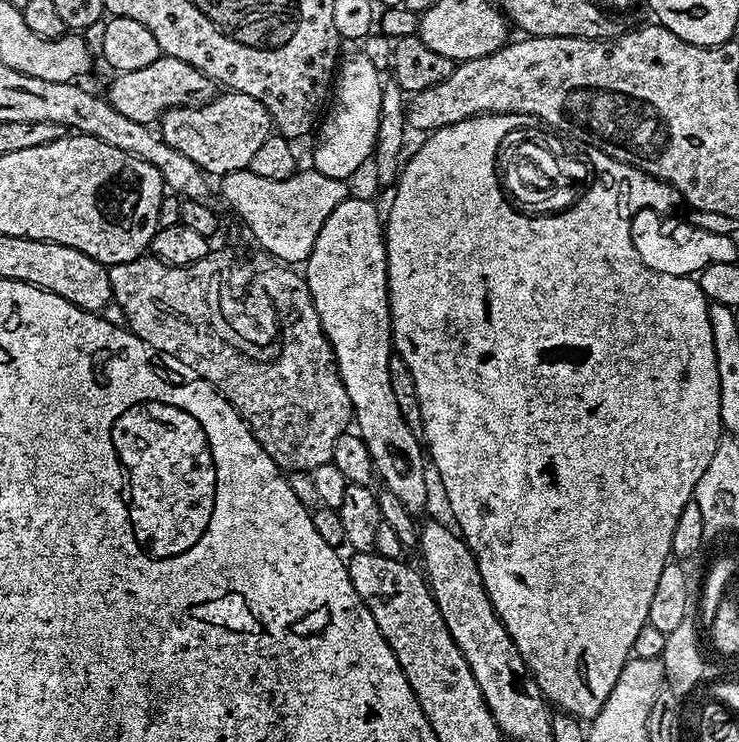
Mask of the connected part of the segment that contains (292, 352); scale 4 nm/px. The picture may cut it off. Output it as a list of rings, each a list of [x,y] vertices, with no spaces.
[[[228,248],[221,252],[209,251],[208,255],[202,257],[200,261],[188,265],[168,264],[167,261],[157,259],[152,254],[139,256],[136,260],[113,264],[108,268],[108,277],[112,287],[112,299],[122,306],[126,314],[126,327],[129,332],[133,332],[143,344],[147,344],[153,353],[161,352],[164,356],[169,356],[172,360],[177,360],[184,368],[189,368],[192,374],[199,379],[206,381],[222,393],[226,402],[234,406],[234,410],[248,424],[249,430],[254,434],[254,438],[270,454],[270,458],[285,473],[307,472],[312,473],[318,466],[332,463],[334,454],[334,442],[343,432],[349,431],[353,423],[352,403],[346,394],[346,386],[342,382],[340,372],[336,368],[336,355],[332,349],[332,344],[328,340],[328,335],[322,330],[322,322],[318,318],[318,310],[314,306],[314,298],[308,289],[308,281],[303,275],[300,276],[295,267],[285,266],[277,262],[267,254],[260,256],[232,256]]]

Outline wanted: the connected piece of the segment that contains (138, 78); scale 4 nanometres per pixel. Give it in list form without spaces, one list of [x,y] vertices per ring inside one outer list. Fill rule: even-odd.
[[[163,54],[150,62],[150,66],[142,66],[142,70],[118,72],[111,78],[112,85],[106,91],[106,98],[114,110],[118,110],[118,114],[126,114],[126,118],[134,118],[134,122],[149,126],[155,125],[158,118],[171,108],[209,104],[218,92],[216,81],[194,70],[190,62],[182,62],[182,58],[170,58]]]

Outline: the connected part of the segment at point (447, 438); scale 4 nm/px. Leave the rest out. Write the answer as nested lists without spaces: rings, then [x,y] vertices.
[[[489,114],[489,115],[486,115],[486,116],[471,116],[471,117],[470,117],[470,118],[466,118],[466,119],[465,119],[465,120],[463,120],[463,121],[462,121],[462,122],[454,122],[454,123],[453,123],[453,124],[451,124],[451,125],[450,125],[450,126],[446,126],[446,127],[445,127],[445,128],[437,128],[437,129],[436,129],[436,131],[435,131],[435,132],[433,132],[433,133],[431,133],[431,135],[429,135],[429,136],[428,136],[428,137],[427,137],[427,139],[425,139],[425,140],[428,140],[428,141],[426,141],[426,142],[425,142],[425,144],[424,144],[424,145],[422,145],[422,146],[421,146],[421,148],[420,148],[420,149],[418,149],[418,150],[417,150],[417,152],[416,152],[416,153],[414,153],[414,154],[413,154],[413,156],[412,156],[412,157],[410,157],[410,158],[409,158],[409,156],[408,156],[408,157],[407,157],[407,160],[406,160],[406,163],[405,163],[405,164],[404,164],[404,165],[403,165],[403,168],[402,168],[402,171],[401,171],[401,172],[400,172],[400,173],[399,173],[399,177],[398,177],[398,183],[397,183],[397,184],[396,184],[396,185],[395,185],[395,188],[394,188],[394,191],[395,191],[395,190],[396,190],[396,197],[394,197],[394,198],[393,198],[393,200],[392,200],[392,209],[390,209],[390,210],[389,210],[389,212],[386,212],[386,243],[387,243],[387,246],[388,246],[388,309],[389,309],[389,310],[391,310],[391,312],[392,312],[392,347],[393,347],[393,349],[394,349],[394,352],[395,352],[395,355],[398,355],[398,356],[400,356],[400,357],[401,357],[401,358],[403,358],[403,360],[404,360],[404,361],[405,361],[405,362],[406,362],[406,366],[410,366],[410,374],[414,374],[414,382],[415,382],[415,383],[416,383],[416,397],[417,397],[417,398],[418,398],[418,402],[419,402],[419,403],[420,403],[420,409],[421,409],[421,410],[422,410],[422,422],[423,422],[423,423],[424,423],[424,434],[423,434],[423,437],[422,437],[422,440],[423,440],[423,443],[424,443],[424,444],[425,444],[425,445],[426,445],[426,452],[427,452],[427,455],[428,455],[428,456],[429,456],[429,457],[430,457],[430,464],[431,464],[431,467],[432,467],[432,464],[433,464],[433,466],[434,466],[434,467],[436,467],[436,472],[437,472],[437,474],[438,474],[438,475],[440,475],[440,484],[441,484],[441,486],[442,486],[442,487],[444,487],[444,496],[445,496],[445,498],[446,498],[446,499],[448,499],[448,508],[449,508],[449,510],[450,510],[450,511],[452,511],[452,516],[453,516],[453,518],[454,518],[454,519],[456,519],[456,524],[457,524],[457,525],[456,525],[456,524],[455,524],[455,527],[456,527],[456,528],[457,528],[457,529],[458,529],[458,532],[459,532],[459,535],[460,535],[460,536],[461,536],[461,537],[462,537],[462,538],[463,538],[463,539],[464,539],[464,541],[465,541],[465,542],[467,542],[467,543],[468,543],[468,548],[469,548],[469,549],[470,549],[470,551],[472,551],[472,552],[473,552],[473,553],[474,553],[474,555],[475,555],[475,556],[476,556],[476,565],[477,565],[477,566],[478,566],[478,570],[479,570],[479,571],[480,571],[480,582],[481,582],[481,584],[483,584],[483,585],[484,585],[484,592],[485,592],[485,593],[486,593],[486,594],[487,594],[487,595],[488,595],[488,597],[489,597],[489,598],[490,598],[490,602],[491,602],[491,603],[492,603],[492,608],[493,608],[493,610],[495,610],[495,612],[496,612],[496,616],[497,616],[497,618],[498,618],[498,619],[500,619],[500,621],[501,621],[501,622],[502,622],[502,626],[503,626],[503,627],[504,627],[504,629],[505,629],[505,630],[507,630],[507,632],[508,632],[508,633],[509,633],[509,634],[510,634],[510,638],[511,638],[511,639],[512,639],[512,641],[513,641],[513,642],[514,642],[514,646],[518,646],[518,654],[522,654],[522,658],[523,658],[523,659],[524,659],[524,661],[525,661],[525,662],[526,662],[526,666],[527,666],[527,667],[528,667],[528,670],[529,670],[529,672],[531,672],[531,673],[532,673],[532,676],[533,676],[533,677],[534,677],[534,679],[535,679],[535,680],[536,680],[536,685],[537,685],[537,686],[539,686],[539,688],[540,688],[540,689],[541,689],[541,690],[542,690],[542,694],[543,694],[543,695],[544,695],[544,699],[545,699],[545,700],[547,700],[547,701],[548,701],[548,703],[549,703],[549,705],[552,705],[552,706],[555,706],[555,707],[556,707],[556,708],[557,708],[557,709],[559,709],[559,711],[560,711],[560,712],[561,712],[561,713],[568,713],[568,714],[569,714],[569,715],[571,715],[571,716],[574,716],[574,717],[577,717],[577,718],[579,718],[579,719],[580,719],[580,720],[581,720],[581,721],[584,721],[584,722],[588,722],[588,721],[591,721],[591,719],[592,719],[592,717],[593,717],[593,716],[597,716],[597,715],[598,715],[598,713],[599,713],[599,712],[600,712],[600,711],[601,711],[601,710],[602,710],[602,706],[603,706],[603,705],[604,705],[604,703],[605,703],[605,702],[606,702],[606,698],[610,698],[610,690],[614,690],[614,682],[618,682],[618,674],[622,674],[622,670],[623,670],[623,669],[624,669],[624,665],[625,665],[625,664],[627,664],[627,663],[628,663],[628,661],[629,661],[629,659],[630,659],[630,657],[631,657],[631,656],[632,656],[632,655],[633,655],[633,653],[632,653],[632,647],[633,647],[633,646],[634,646],[634,640],[635,640],[635,638],[636,638],[636,637],[637,637],[637,635],[638,635],[638,632],[639,632],[639,630],[641,630],[641,629],[642,629],[642,628],[643,628],[643,626],[645,626],[645,624],[647,624],[647,622],[648,622],[648,611],[649,611],[649,610],[650,610],[650,598],[654,598],[654,586],[658,586],[658,578],[659,578],[659,577],[660,577],[660,575],[661,575],[661,574],[662,574],[662,570],[663,570],[663,569],[664,569],[664,568],[665,568],[665,567],[666,567],[666,566],[667,566],[667,565],[668,565],[668,563],[669,563],[669,562],[670,562],[670,557],[671,557],[671,555],[672,555],[672,550],[671,550],[671,538],[673,538],[673,537],[674,537],[674,528],[675,528],[675,526],[676,526],[676,525],[677,525],[677,523],[678,523],[678,518],[679,518],[679,515],[680,515],[680,514],[682,514],[682,510],[683,510],[683,507],[684,507],[684,506],[686,506],[686,504],[687,504],[687,503],[688,503],[688,501],[691,501],[691,500],[692,500],[692,499],[693,499],[693,492],[694,492],[694,490],[695,490],[695,483],[696,483],[696,481],[697,481],[697,480],[698,480],[698,478],[700,478],[700,476],[701,476],[701,474],[702,474],[702,472],[703,472],[703,470],[704,470],[704,468],[706,468],[706,466],[708,466],[708,463],[709,463],[709,462],[710,462],[710,458],[712,458],[712,456],[713,456],[713,455],[714,455],[714,452],[715,452],[715,450],[716,450],[716,448],[717,448],[717,446],[718,446],[718,445],[719,445],[719,442],[720,442],[720,439],[721,439],[721,437],[722,437],[722,425],[721,425],[721,423],[720,423],[720,391],[719,391],[719,390],[718,390],[718,362],[717,362],[717,361],[716,361],[716,359],[715,359],[715,358],[714,358],[714,334],[713,334],[713,333],[712,333],[712,331],[711,331],[711,330],[710,330],[710,318],[709,318],[709,317],[708,317],[708,305],[709,305],[709,303],[710,303],[710,301],[709,301],[709,299],[708,299],[708,297],[707,297],[707,296],[705,296],[705,295],[704,295],[704,291],[702,291],[702,289],[700,289],[700,282],[699,282],[699,279],[696,279],[696,278],[693,278],[693,277],[692,277],[692,276],[691,276],[691,275],[689,275],[689,276],[679,276],[679,275],[678,275],[678,274],[664,274],[664,273],[659,273],[659,272],[658,272],[658,271],[656,271],[656,270],[652,270],[652,269],[650,269],[650,268],[649,268],[649,266],[646,266],[646,264],[645,264],[645,263],[644,263],[644,262],[642,262],[642,260],[641,260],[641,259],[640,259],[640,258],[639,258],[639,256],[638,256],[638,252],[637,252],[637,250],[635,250],[635,248],[634,248],[634,242],[632,242],[632,241],[631,241],[631,220],[632,220],[632,215],[633,215],[633,213],[634,213],[634,212],[636,212],[636,210],[637,210],[637,209],[639,209],[639,208],[646,208],[646,207],[650,207],[650,208],[655,208],[655,209],[657,209],[657,210],[665,210],[665,209],[664,209],[664,208],[672,208],[672,207],[674,207],[674,206],[675,206],[675,204],[676,204],[676,203],[677,203],[677,204],[678,204],[678,205],[679,205],[679,204],[680,204],[680,203],[681,203],[681,200],[682,200],[682,197],[681,197],[681,195],[680,195],[680,193],[679,193],[679,192],[677,192],[677,191],[676,191],[676,189],[675,189],[675,188],[673,188],[673,187],[672,187],[672,185],[670,185],[670,184],[667,184],[667,182],[665,182],[665,181],[664,181],[664,180],[656,180],[656,179],[655,179],[655,178],[654,178],[654,177],[653,177],[653,176],[651,176],[651,175],[650,175],[650,174],[646,174],[646,173],[645,173],[645,172],[643,172],[643,171],[642,171],[642,170],[638,170],[638,169],[637,169],[637,168],[635,168],[635,167],[634,167],[634,166],[630,166],[630,165],[629,165],[629,164],[623,164],[623,163],[622,163],[622,162],[618,162],[618,161],[617,161],[617,160],[615,160],[615,159],[614,159],[614,158],[610,158],[610,157],[609,157],[609,156],[607,156],[607,155],[606,155],[606,154],[605,154],[605,152],[600,152],[600,151],[598,151],[598,149],[596,149],[596,148],[594,148],[594,147],[589,147],[589,148],[588,148],[588,149],[587,149],[587,152],[586,152],[586,159],[588,159],[588,160],[589,160],[589,162],[590,162],[590,163],[592,163],[592,172],[593,172],[593,173],[594,173],[594,177],[595,177],[595,176],[596,176],[596,181],[594,181],[594,182],[593,182],[593,184],[592,184],[592,185],[590,185],[590,184],[591,184],[591,183],[589,183],[589,184],[588,184],[588,185],[587,185],[587,187],[585,187],[585,188],[584,188],[584,189],[583,189],[583,192],[582,192],[582,195],[581,195],[581,196],[580,196],[580,197],[579,197],[579,199],[577,199],[577,200],[576,200],[576,201],[575,201],[575,203],[573,203],[573,204],[572,204],[572,205],[571,205],[571,206],[568,206],[568,207],[572,207],[572,206],[573,206],[573,208],[568,208],[568,209],[566,209],[566,210],[565,210],[565,212],[560,212],[560,213],[558,213],[558,214],[557,214],[557,216],[544,216],[544,215],[548,215],[548,214],[525,214],[525,213],[524,213],[524,212],[523,212],[523,211],[520,211],[520,210],[517,210],[517,209],[516,209],[516,208],[515,208],[515,207],[513,207],[513,205],[512,205],[512,204],[511,204],[511,203],[509,203],[509,201],[508,201],[508,200],[507,200],[507,199],[506,199],[506,193],[505,193],[505,191],[504,191],[504,189],[503,189],[503,187],[502,187],[502,185],[501,185],[501,183],[500,183],[500,178],[499,178],[499,175],[498,175],[498,165],[497,165],[497,163],[496,163],[496,149],[497,149],[497,147],[498,147],[498,131],[497,131],[497,132],[496,132],[496,120],[497,120],[497,117],[496,117],[496,116],[495,116],[495,115],[492,115],[492,114]]]

